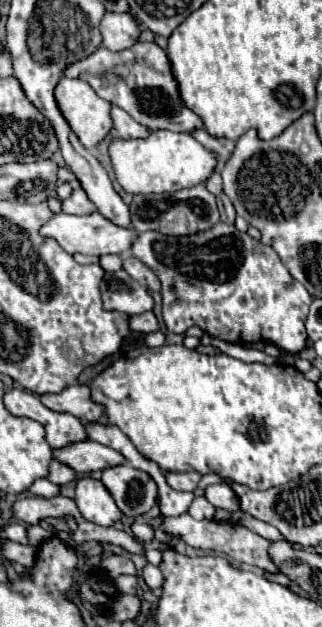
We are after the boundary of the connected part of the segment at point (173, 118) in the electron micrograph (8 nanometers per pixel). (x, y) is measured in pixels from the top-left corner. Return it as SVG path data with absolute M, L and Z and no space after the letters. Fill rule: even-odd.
M134 44L130 50L110 52L106 48L98 48L92 56L68 66L64 76L80 78L88 82L96 94L110 104L126 110L136 122L148 126L148 130L172 130L172 132L190 132L200 128L200 118L182 106L176 80L170 72L170 62L166 52L156 44Z

